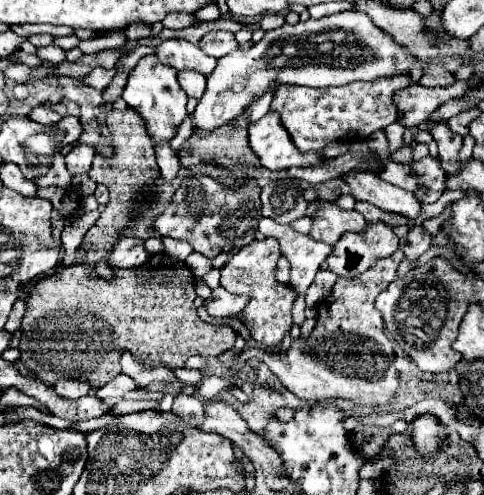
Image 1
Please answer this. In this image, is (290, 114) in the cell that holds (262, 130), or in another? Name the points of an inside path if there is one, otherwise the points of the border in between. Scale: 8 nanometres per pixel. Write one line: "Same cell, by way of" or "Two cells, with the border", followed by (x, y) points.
Two cells, with the border (271, 111), (279, 114), (281, 125), (287, 130), (288, 136), (299, 151), (302, 151), (304, 154), (310, 152), (319, 153)

